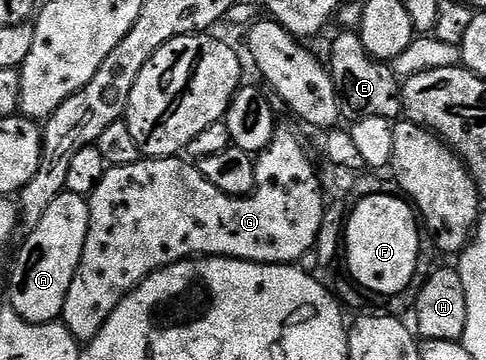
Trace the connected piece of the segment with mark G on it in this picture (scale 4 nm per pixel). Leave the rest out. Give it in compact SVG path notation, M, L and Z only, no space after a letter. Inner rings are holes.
M285 125L278 126L269 144L256 156L255 162L257 165L255 181L257 183L253 186L253 192L250 195L228 195L219 189L215 189L215 185L211 185L211 181L207 181L201 176L192 162L186 161L181 157L171 159L150 159L143 157L138 163L123 165L122 167L109 167L104 177L99 181L97 188L93 190L93 194L88 196L89 232L87 233L87 241L83 245L83 257L79 261L79 269L71 281L71 289L67 289L67 301L63 305L63 313L61 314L61 319L67 330L79 341L88 341L95 338L99 333L99 329L103 329L107 317L111 317L113 310L121 304L121 299L130 295L151 272L172 263L178 263L184 259L220 257L223 259L242 259L243 261L251 261L252 263L283 263L293 265L305 253L314 250L316 248L316 239L319 237L320 223L323 221L327 206L327 199L321 196L321 183L317 180L317 171L313 168L312 161L309 160L309 151L305 148L304 141L291 128L285 127Z

